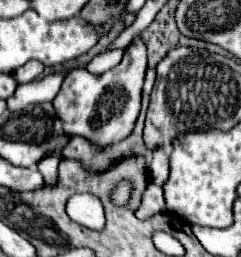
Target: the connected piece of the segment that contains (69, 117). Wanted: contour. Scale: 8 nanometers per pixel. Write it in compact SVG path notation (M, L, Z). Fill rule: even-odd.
M139 36L133 38L121 62L115 68L99 76L89 74L85 68L71 70L57 98L53 100L57 116L65 126L65 134L69 134L71 138L83 136L99 150L105 150L125 140L133 132L141 110L141 90L143 90L145 70L147 70L147 46Z

